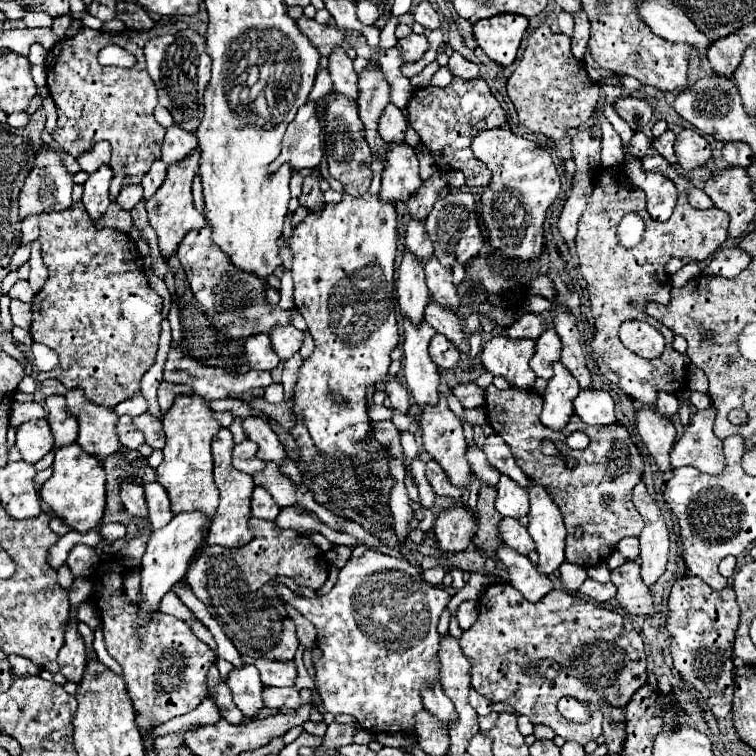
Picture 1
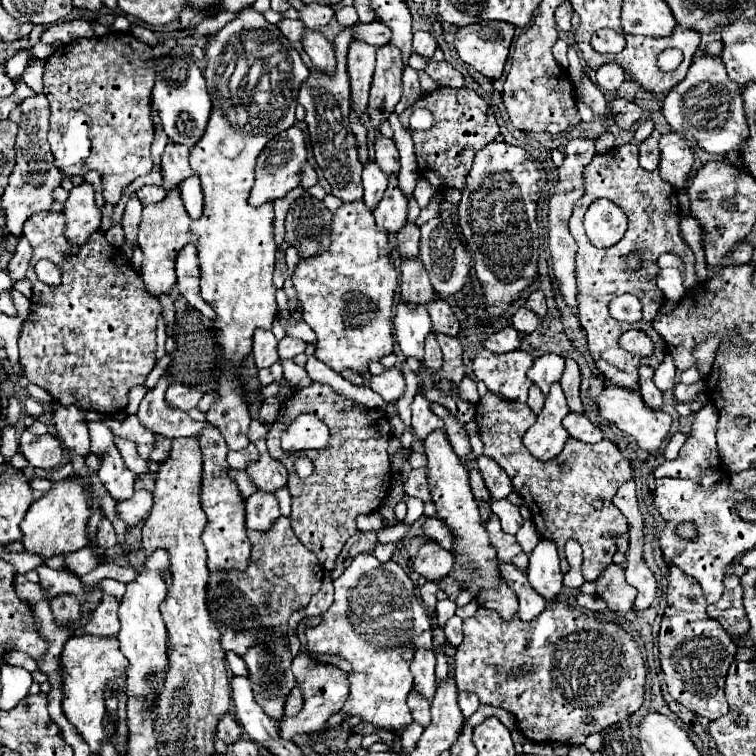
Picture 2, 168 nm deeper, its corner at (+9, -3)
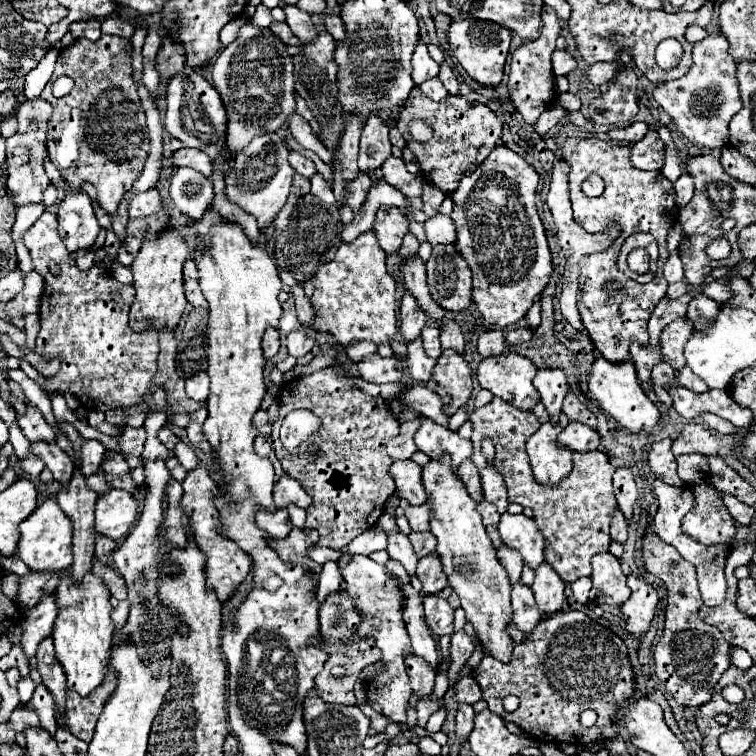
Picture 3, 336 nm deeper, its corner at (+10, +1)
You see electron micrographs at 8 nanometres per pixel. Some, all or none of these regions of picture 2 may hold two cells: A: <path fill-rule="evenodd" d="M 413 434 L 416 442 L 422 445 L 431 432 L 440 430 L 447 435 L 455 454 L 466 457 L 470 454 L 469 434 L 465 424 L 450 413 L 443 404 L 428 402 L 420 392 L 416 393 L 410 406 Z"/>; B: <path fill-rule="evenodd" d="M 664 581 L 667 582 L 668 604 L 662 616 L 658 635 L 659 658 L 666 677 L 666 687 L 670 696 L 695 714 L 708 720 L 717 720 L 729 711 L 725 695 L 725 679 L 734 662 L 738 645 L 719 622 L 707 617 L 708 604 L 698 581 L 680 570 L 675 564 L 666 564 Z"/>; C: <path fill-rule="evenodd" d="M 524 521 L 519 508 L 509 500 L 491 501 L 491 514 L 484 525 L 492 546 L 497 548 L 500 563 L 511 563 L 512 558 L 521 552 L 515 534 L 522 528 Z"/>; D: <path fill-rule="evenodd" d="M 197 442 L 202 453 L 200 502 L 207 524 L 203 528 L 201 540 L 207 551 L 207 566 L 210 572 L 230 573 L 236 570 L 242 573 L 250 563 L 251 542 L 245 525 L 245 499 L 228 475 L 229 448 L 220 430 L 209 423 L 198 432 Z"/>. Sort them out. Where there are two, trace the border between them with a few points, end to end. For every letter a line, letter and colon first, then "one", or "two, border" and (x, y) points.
A: two, border (430, 402), (429, 407), (443, 423), (445, 432)
B: one
C: two, border (491, 513), (498, 518), (501, 529), (514, 537)
D: one

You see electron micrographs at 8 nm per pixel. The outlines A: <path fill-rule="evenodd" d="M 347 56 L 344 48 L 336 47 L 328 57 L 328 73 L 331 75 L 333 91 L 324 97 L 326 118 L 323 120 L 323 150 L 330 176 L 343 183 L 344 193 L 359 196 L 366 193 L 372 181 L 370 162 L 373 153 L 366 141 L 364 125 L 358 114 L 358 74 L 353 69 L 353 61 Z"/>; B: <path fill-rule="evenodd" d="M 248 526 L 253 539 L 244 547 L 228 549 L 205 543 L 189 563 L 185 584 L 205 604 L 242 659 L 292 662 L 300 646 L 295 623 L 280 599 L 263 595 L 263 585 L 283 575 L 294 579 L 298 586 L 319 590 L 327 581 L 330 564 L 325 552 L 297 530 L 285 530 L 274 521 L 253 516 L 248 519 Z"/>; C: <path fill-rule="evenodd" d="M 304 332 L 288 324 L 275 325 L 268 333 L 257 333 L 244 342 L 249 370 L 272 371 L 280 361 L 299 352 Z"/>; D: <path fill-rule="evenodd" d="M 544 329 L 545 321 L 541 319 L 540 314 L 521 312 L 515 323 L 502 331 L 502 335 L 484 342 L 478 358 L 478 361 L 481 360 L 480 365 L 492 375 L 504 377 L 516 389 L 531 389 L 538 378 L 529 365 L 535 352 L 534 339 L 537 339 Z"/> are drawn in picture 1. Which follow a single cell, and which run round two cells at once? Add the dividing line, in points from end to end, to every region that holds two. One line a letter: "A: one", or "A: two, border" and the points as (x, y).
A: two, border (333, 91), (345, 94), (357, 102)
B: one
C: two, border (268, 333), (267, 338), (271, 349), (280, 360)
D: two, border (502, 334), (510, 338), (530, 338), (533, 340)

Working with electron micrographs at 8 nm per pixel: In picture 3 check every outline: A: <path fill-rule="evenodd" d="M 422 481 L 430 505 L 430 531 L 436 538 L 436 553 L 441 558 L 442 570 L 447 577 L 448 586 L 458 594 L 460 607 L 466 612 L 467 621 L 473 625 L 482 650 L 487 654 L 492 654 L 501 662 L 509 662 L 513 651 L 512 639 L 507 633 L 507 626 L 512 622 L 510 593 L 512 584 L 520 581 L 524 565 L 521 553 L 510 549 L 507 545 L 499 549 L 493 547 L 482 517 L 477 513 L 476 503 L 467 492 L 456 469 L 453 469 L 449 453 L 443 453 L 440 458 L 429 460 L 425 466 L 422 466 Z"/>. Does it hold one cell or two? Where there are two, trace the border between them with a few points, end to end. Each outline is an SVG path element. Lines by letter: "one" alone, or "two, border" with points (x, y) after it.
A: two, border (497, 549), (496, 556), (506, 571), (511, 585)

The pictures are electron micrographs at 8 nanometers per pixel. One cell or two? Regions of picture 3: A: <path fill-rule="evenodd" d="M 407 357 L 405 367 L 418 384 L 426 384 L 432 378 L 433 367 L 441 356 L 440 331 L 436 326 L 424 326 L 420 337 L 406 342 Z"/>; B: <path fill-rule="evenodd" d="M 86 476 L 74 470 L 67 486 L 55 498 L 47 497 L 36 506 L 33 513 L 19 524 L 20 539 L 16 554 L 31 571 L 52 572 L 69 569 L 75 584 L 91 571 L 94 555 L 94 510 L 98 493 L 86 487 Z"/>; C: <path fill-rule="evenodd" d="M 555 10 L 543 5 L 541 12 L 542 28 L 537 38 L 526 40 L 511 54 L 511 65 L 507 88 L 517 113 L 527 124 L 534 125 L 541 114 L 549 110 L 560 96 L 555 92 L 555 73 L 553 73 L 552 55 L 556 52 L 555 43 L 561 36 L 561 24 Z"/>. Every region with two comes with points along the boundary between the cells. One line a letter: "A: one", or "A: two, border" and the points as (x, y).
A: two, border (420, 337), (424, 351), (435, 361)
B: two, border (55, 497), (60, 508), (72, 521), (71, 543), (73, 557), (68, 568)
C: one

